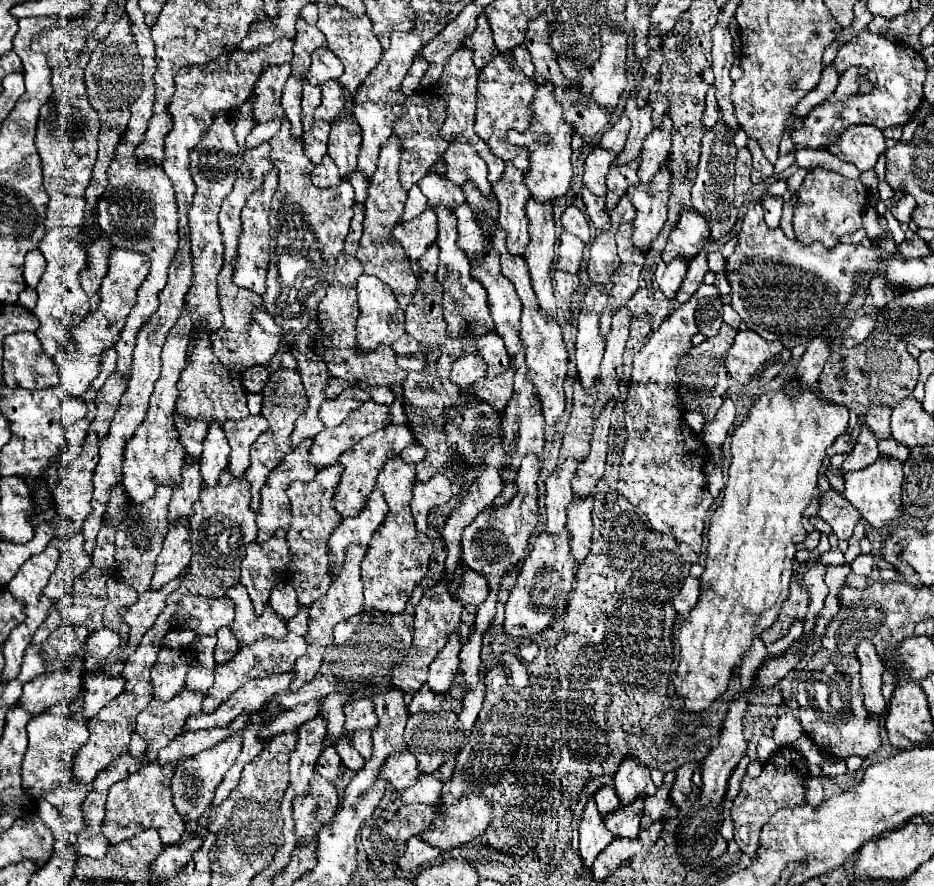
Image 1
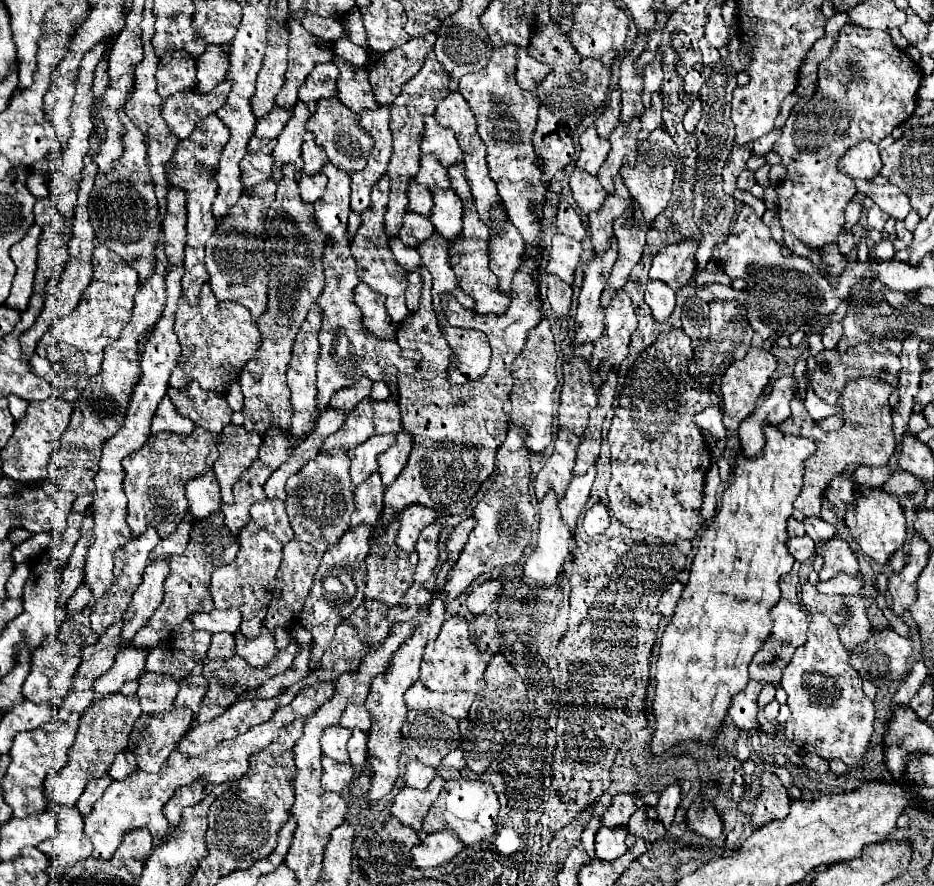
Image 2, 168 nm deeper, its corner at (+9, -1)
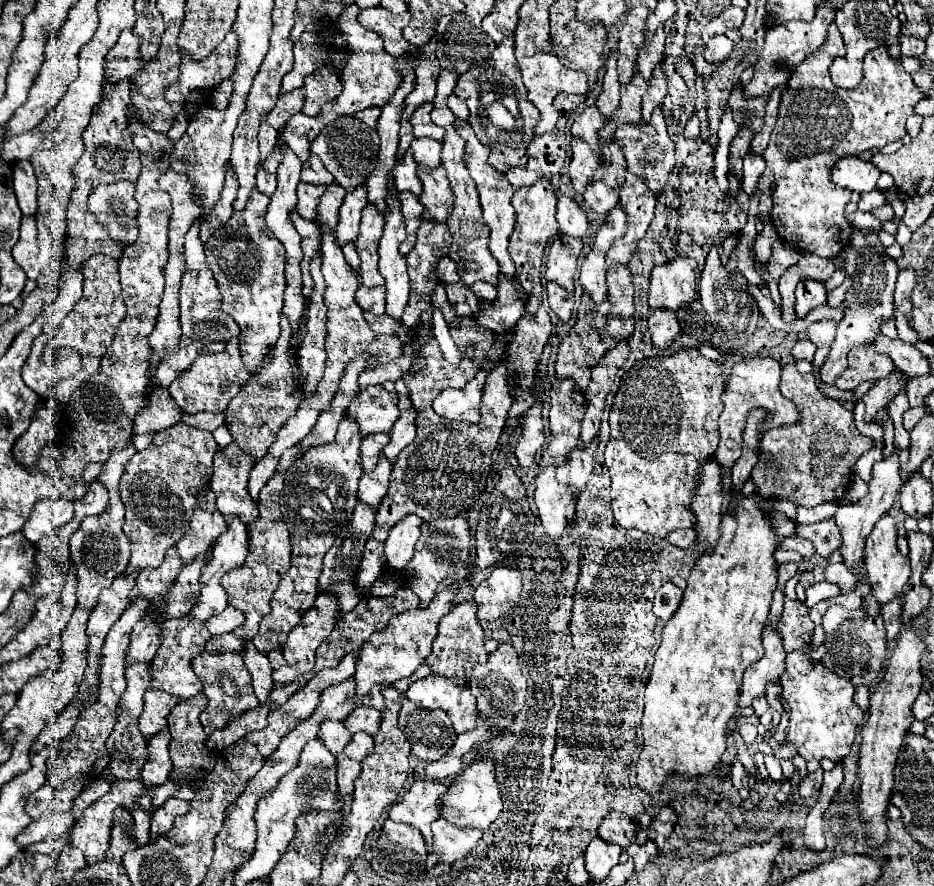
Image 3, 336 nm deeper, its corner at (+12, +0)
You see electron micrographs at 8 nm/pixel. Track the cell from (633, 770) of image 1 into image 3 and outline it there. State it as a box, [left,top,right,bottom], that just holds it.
[599,812,639,848]

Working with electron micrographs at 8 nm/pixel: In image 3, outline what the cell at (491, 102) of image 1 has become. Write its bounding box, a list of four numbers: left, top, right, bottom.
[455,38,537,175]

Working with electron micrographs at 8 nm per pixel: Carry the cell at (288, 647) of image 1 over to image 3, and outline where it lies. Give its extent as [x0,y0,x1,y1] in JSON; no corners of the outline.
[193,652,257,734]

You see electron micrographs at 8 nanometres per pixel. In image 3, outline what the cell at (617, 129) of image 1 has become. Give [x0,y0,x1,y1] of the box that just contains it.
[597,56,619,118]

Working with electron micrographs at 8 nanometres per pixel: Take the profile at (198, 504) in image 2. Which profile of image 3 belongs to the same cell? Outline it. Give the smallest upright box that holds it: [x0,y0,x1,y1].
[177,486,227,564]

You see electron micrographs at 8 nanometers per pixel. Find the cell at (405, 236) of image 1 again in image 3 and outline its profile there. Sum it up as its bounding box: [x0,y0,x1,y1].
[397,192,423,256]

